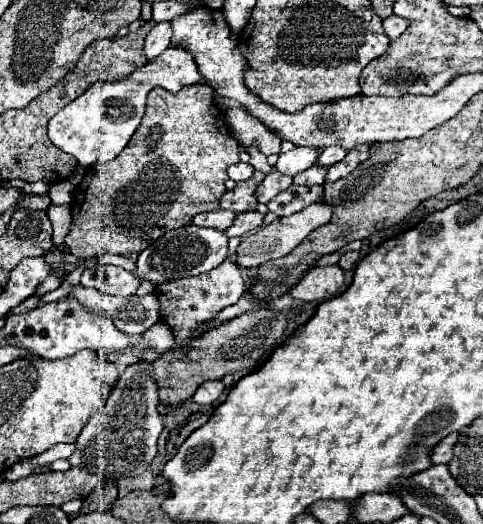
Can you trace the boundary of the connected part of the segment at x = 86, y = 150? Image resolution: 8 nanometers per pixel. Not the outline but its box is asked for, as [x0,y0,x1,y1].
[49,47,203,168]

